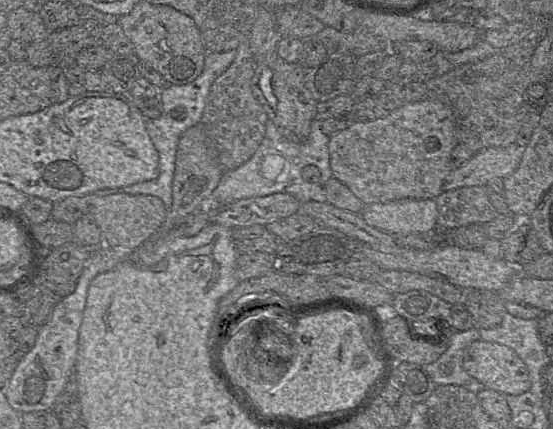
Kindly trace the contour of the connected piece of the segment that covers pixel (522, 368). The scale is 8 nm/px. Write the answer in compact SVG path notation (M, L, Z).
M482 339L472 342L464 351L463 368L483 387L495 390L503 395L520 395L531 387L529 373L525 363L509 347Z

